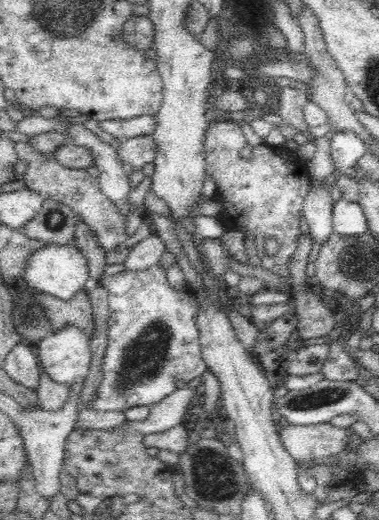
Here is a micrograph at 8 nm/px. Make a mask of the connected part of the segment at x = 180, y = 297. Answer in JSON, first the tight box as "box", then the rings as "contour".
{"box":[88,264,207,413],"contour":[[[156,264],[142,271],[130,271],[125,269],[123,272],[111,276],[106,275],[102,282],[107,292],[109,307],[109,316],[107,321],[107,347],[105,349],[102,363],[102,381],[100,381],[100,385],[98,385],[98,393],[96,393],[96,397],[92,399],[92,403],[90,403],[90,407],[88,408],[92,408],[92,410],[100,410],[100,412],[111,411],[125,413],[126,410],[129,410],[134,406],[150,407],[151,405],[156,405],[158,402],[161,402],[173,391],[176,391],[177,381],[175,381],[175,379],[178,379],[178,381],[184,381],[186,387],[186,384],[190,383],[194,377],[200,377],[202,373],[207,370],[205,361],[201,354],[199,333],[195,322],[197,309],[199,307],[197,307],[194,297],[192,297],[192,294],[190,294],[188,290],[176,290],[172,289],[172,287],[168,285],[166,270],[164,270],[163,266]]]}

